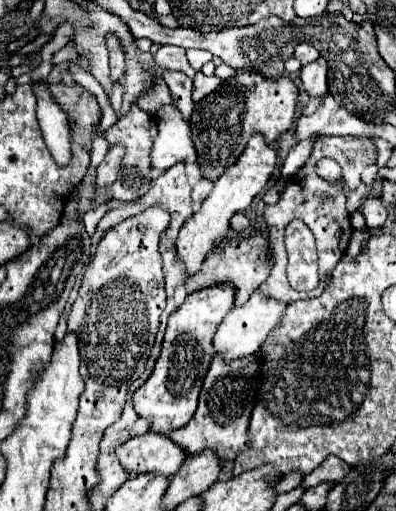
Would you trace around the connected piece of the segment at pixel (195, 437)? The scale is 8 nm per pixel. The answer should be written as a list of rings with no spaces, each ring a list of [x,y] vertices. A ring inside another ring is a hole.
[[[258,353],[252,357],[242,357],[230,363],[214,357],[208,373],[204,377],[204,385],[200,391],[200,405],[188,425],[176,429],[168,435],[184,453],[198,453],[204,449],[212,449],[220,461],[234,461],[240,451],[248,447],[248,417],[252,413],[252,403],[258,387]]]

